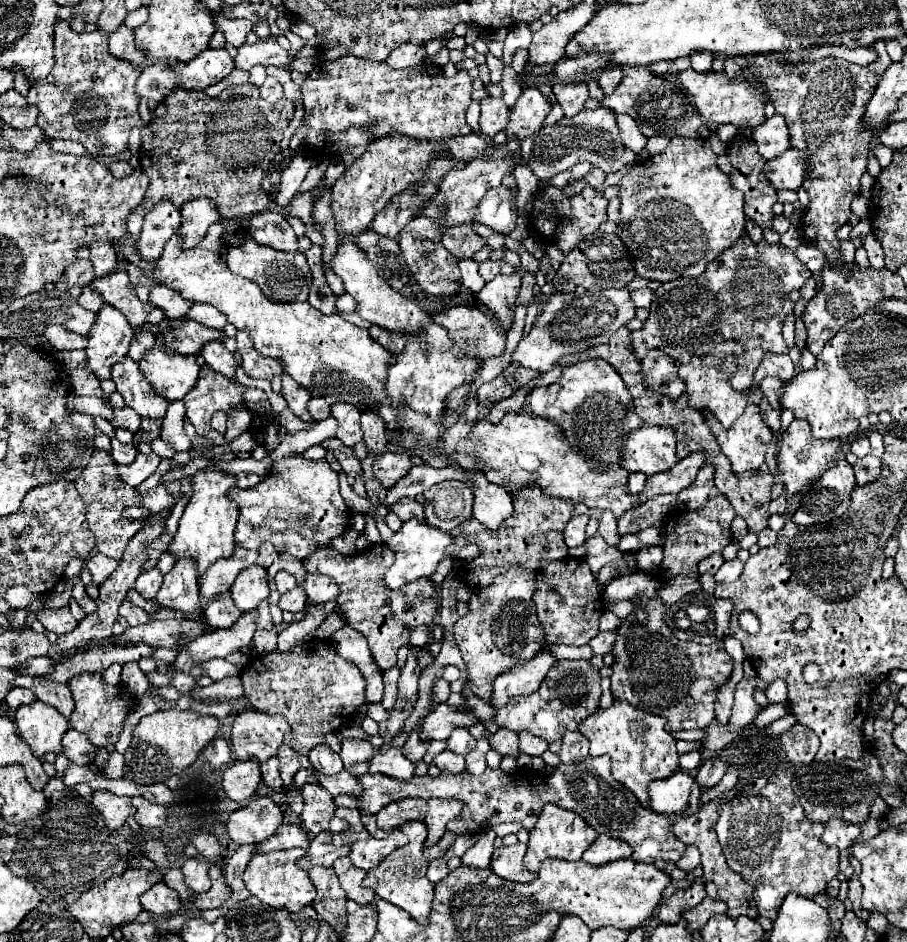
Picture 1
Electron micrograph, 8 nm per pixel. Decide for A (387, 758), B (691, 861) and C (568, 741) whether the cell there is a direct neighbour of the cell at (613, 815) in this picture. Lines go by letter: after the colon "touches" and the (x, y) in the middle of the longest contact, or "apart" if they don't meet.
A: touches (391, 776)
B: touches (682, 856)
C: touches (576, 761)

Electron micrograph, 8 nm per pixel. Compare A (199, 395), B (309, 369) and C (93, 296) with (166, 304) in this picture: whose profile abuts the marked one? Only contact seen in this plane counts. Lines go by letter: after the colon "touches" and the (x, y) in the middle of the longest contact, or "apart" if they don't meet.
A: apart
B: touches (177, 291)
C: apart

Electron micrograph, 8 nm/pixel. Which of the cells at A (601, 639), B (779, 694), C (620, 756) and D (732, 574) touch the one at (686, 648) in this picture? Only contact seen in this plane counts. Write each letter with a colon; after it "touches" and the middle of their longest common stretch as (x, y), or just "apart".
A: touches (614, 642)
B: apart
C: touches (647, 712)
D: apart

